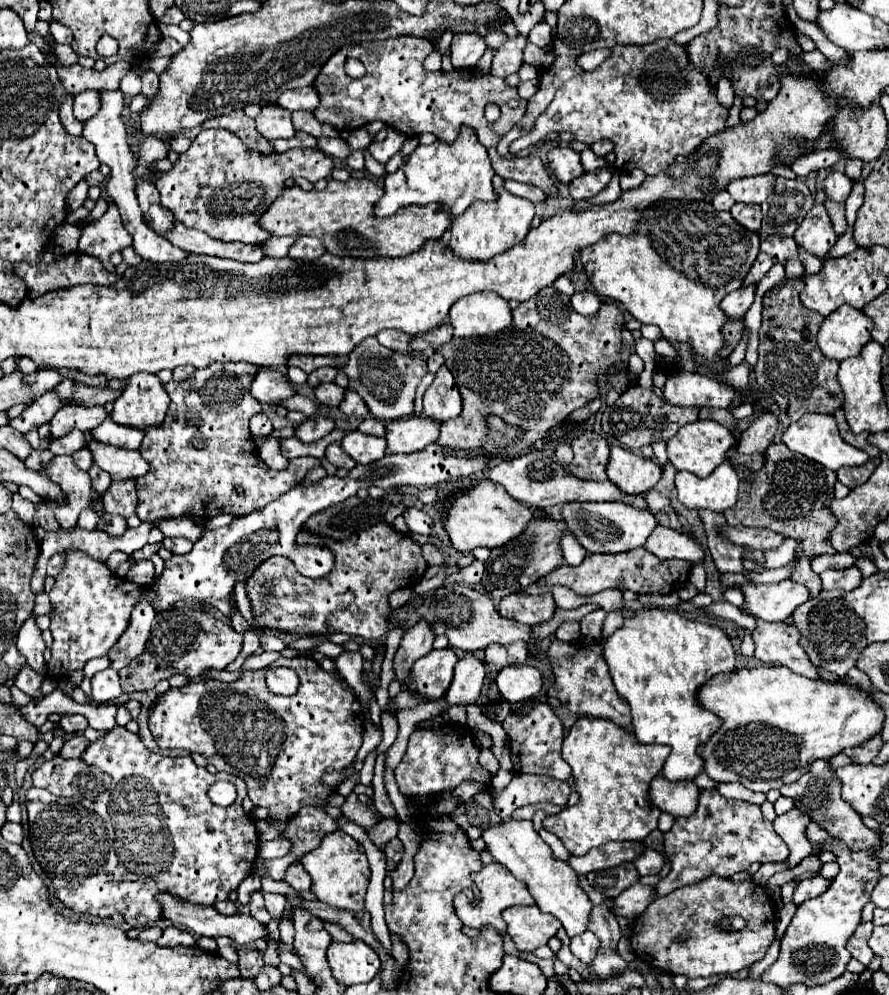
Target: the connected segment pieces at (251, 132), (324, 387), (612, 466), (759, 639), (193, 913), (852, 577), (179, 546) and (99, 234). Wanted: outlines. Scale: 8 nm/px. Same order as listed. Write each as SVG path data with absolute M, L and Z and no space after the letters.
M235 109L233 113L229 113L225 117L213 117L203 123L203 129L207 129L207 127L223 127L223 129L235 133L251 151L257 151L263 155L271 155L275 151L275 149L271 149L271 143L257 133L255 121L251 117L247 117L243 113L243 109L239 109L239 111Z
M319 383L315 387L315 397L319 403L327 405L327 407L337 407L343 399L343 391L341 387L337 387L335 383Z
M611 447L607 477L627 495L641 495L661 479L661 467L625 447Z
M759 621L753 631L755 641L755 657L759 657L763 663L773 665L785 665L793 673L805 675L805 677L819 677L817 667L809 661L807 653L799 645L799 629L795 629L795 623L791 621Z
M167 893L159 895L157 897L163 905L163 917L173 921L173 923L179 923L179 925L185 925L187 929L191 929L195 935L205 935L205 937L229 937L235 945L239 947L255 947L257 941L265 941L265 943L271 943L271 935L269 935L269 929L267 925L259 923L257 919L253 919L251 915L221 915L217 913L213 907L203 907L203 905L193 905L193 903L187 903L187 901L179 901Z
M853 565L849 569L841 569L841 571L825 571L821 575L821 581L823 581L823 589L831 591L831 589L841 589L841 591L851 591L851 589L857 589L863 581L863 575L861 571Z
M165 537L163 541L161 541L161 545L165 547L165 549L169 549L171 553L187 553L189 549L191 549L191 541L189 539L185 539L185 537L173 537L173 539L169 539L169 537Z
M111 203L101 219L91 221L83 229L83 235L79 239L79 251L101 259L103 266L114 273L115 266L110 262L111 255L129 247L131 241L133 241L131 235L121 223L119 209L115 207L115 203Z

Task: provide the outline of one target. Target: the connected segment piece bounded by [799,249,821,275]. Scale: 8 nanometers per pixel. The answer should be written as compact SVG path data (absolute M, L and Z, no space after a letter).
M799 249L799 255L803 257L803 261L805 261L805 273L809 275L809 273L815 273L815 271L819 271L821 269L821 259L817 259L817 257L811 257L809 253L805 253L803 249Z

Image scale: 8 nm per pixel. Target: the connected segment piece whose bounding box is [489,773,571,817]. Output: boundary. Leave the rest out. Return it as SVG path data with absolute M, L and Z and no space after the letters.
M517 773L511 783L503 791L491 791L495 813L499 817L509 817L517 807L529 803L555 803L565 807L571 795L571 787L567 781L559 781L543 775L527 775Z

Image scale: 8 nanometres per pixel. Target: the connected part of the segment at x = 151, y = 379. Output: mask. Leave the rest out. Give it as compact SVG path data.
M135 373L127 381L107 381L107 385L121 391L119 401L113 401L111 419L115 423L147 429L163 421L169 395L157 375Z

